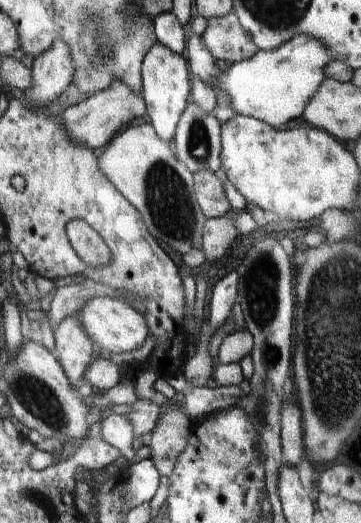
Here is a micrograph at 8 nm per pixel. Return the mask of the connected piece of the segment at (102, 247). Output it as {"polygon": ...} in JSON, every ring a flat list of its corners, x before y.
{"polygon":[[70,221,65,231,72,248,88,266,105,267,111,263,108,245,86,221]]}

